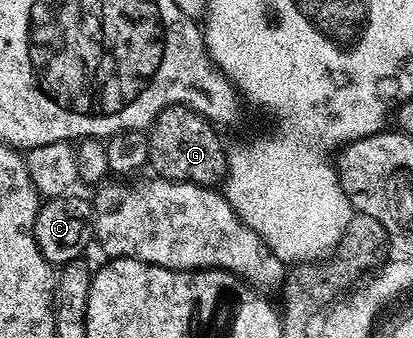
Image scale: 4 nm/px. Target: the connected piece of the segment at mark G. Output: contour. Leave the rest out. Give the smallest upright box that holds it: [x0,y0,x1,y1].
[148,104,228,185]

